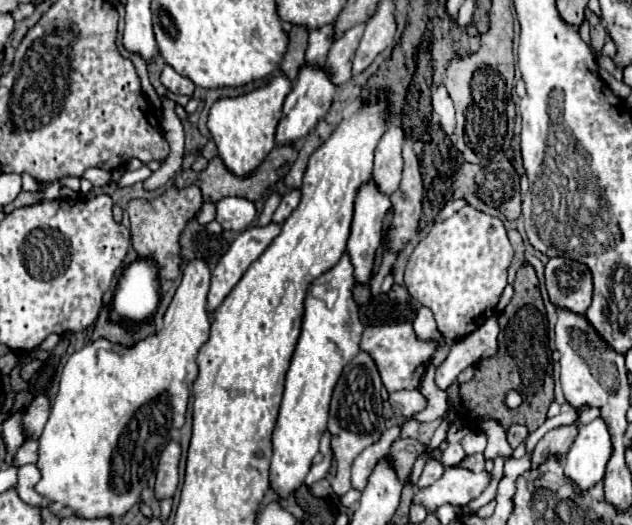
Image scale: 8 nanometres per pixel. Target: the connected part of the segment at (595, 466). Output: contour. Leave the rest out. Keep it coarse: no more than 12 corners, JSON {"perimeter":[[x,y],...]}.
{"perimeter":[[603,418],[579,426],[565,474],[583,490],[613,454]]}

